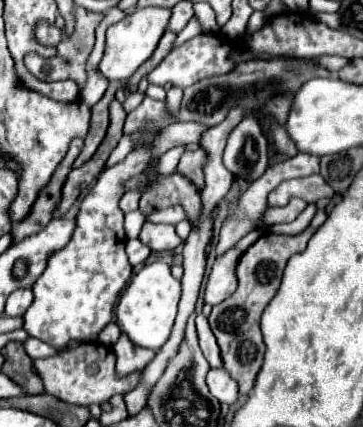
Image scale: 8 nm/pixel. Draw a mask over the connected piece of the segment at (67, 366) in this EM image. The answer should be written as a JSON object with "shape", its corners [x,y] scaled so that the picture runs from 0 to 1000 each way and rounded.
{"shape":[[[231,803],[198,822],[176,822],[165,831],[127,836],[127,841],[99,841],[94,859],[110,874],[110,888],[121,892],[121,911],[132,925],[165,939],[187,939],[198,948],[248,953],[259,944],[264,948],[292,944],[320,920],[353,920],[353,911],[375,902],[375,888],[386,883],[386,874],[375,869],[325,888],[314,878],[314,845],[320,845],[320,831],[309,827],[303,813],[275,803]]]}

